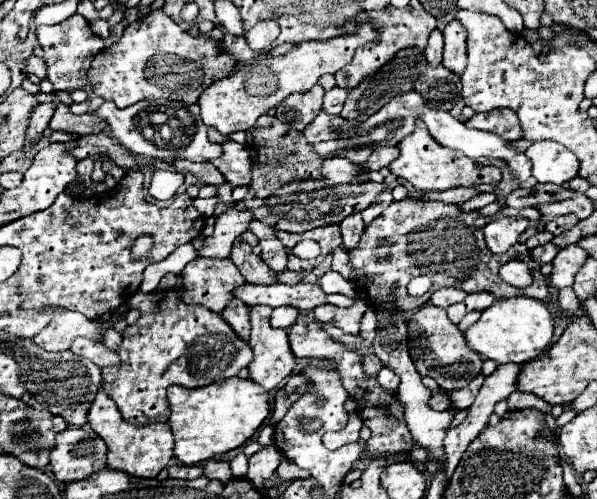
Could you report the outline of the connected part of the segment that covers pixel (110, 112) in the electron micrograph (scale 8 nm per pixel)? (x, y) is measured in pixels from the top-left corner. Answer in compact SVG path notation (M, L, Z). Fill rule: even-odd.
M105 100L91 114L105 118L109 122L109 136L135 156L159 160L187 158L191 162L215 160L221 156L221 146L207 140L207 126L199 116L197 104L167 100L167 102L137 102L127 108L117 108L113 102Z

